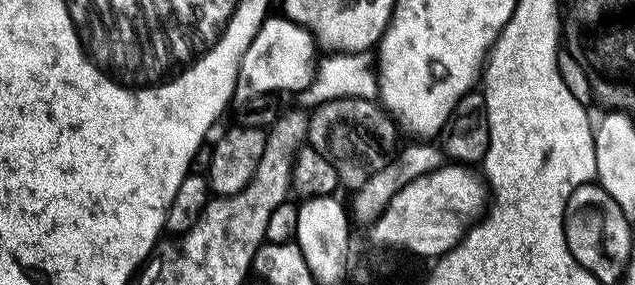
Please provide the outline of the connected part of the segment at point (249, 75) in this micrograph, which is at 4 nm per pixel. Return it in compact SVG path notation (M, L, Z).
M268 16L257 35L253 35L253 43L249 43L249 51L245 51L241 59L241 71L237 71L233 99L236 106L246 105L252 97L278 94L282 85L307 86L316 74L317 42L314 35L290 17L278 16Z

